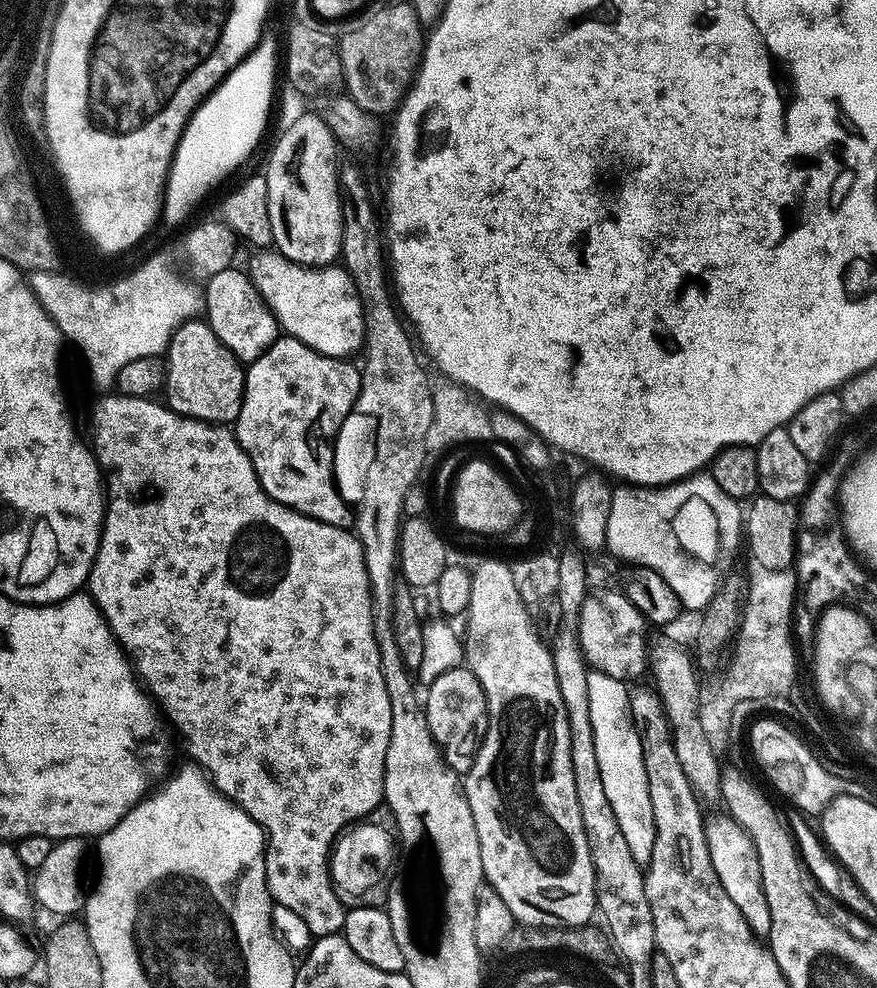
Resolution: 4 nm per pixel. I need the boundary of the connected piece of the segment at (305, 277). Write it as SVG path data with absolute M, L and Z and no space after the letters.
M264 246L253 252L256 253L249 258L246 265L248 277L252 279L258 294L274 314L277 325L287 335L327 356L348 358L353 355L351 352L361 351L364 343L364 307L360 304L350 274L343 266L308 268L304 264L286 258L272 246Z

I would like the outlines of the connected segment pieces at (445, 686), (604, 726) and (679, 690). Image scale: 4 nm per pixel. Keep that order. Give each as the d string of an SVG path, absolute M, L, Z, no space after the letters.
M461 666L439 675L432 684L427 685L426 692L428 697L422 700L424 717L429 722L434 742L451 768L458 774L468 773L476 757L476 749L480 746L480 739L488 729L486 694L478 678L467 666Z
M592 670L586 678L586 690L590 693L594 754L598 754L598 770L602 773L602 786L610 801L610 810L614 810L614 818L618 818L622 838L626 838L630 850L647 854L654 846L654 810L650 806L646 762L642 762L642 742L628 705L629 685L618 678L610 678L610 674Z
M664 644L661 648L653 647L650 652L650 674L651 672L654 691L663 702L664 714L672 725L672 745L678 754L678 762L682 762L682 774L686 774L690 786L701 801L715 801L720 794L722 760L710 750L709 739L699 722L698 694L702 680L694 667L693 657L689 653L687 656L682 649L675 648L672 644Z

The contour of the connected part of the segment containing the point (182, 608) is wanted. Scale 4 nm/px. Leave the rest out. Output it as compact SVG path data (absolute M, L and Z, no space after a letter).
M119 394L101 396L104 397L92 408L90 447L100 466L106 503L98 554L88 575L86 591L106 618L114 638L124 649L124 655L141 685L158 705L163 719L169 725L172 723L177 734L184 739L187 759L206 773L212 787L221 796L231 800L264 829L266 882L273 901L293 912L312 931L313 937L337 935L344 927L346 909L332 889L330 857L345 829L371 817L368 815L376 807L381 807L391 730L390 694L386 694L378 642L374 638L372 595L360 538L355 531L318 522L270 498L258 482L258 474L231 427L179 416L156 398L143 400Z

